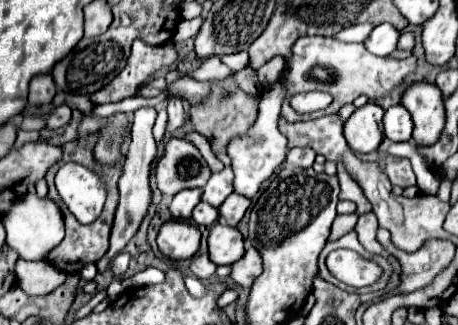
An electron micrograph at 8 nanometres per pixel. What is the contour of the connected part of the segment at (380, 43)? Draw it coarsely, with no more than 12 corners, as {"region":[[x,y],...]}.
{"region":[[380,24],[364,40],[366,50],[388,56],[396,50],[400,32]]}

